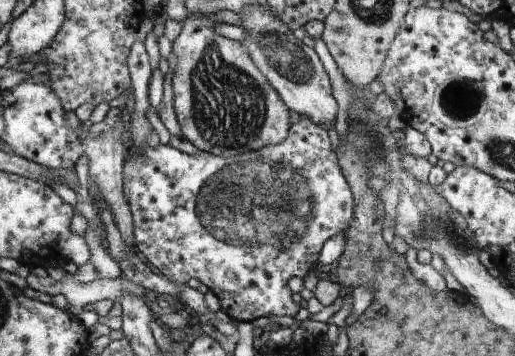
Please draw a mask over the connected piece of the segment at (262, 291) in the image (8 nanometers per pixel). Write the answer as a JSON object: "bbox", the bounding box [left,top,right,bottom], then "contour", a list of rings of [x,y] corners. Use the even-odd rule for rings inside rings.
{"bbox":[123,115,353,323],"contour":[[[300,115],[299,121],[290,125],[289,135],[279,145],[266,145],[258,151],[248,151],[248,153],[238,153],[230,157],[219,157],[213,154],[201,152],[196,155],[182,153],[172,147],[172,145],[158,145],[156,149],[148,146],[144,153],[130,150],[123,167],[123,194],[129,204],[131,215],[133,216],[134,243],[140,254],[150,262],[160,273],[174,284],[188,284],[192,278],[202,282],[202,289],[211,291],[220,302],[220,309],[224,311],[232,320],[240,323],[251,323],[253,320],[265,316],[292,316],[300,317],[304,310],[302,306],[292,299],[292,291],[286,283],[286,279],[299,277],[305,279],[306,273],[310,271],[312,265],[316,265],[320,249],[330,239],[336,237],[338,233],[345,233],[352,221],[352,201],[353,191],[348,187],[349,183],[338,165],[338,159],[330,147],[330,139],[326,133],[324,125],[314,123],[310,117]]]}

